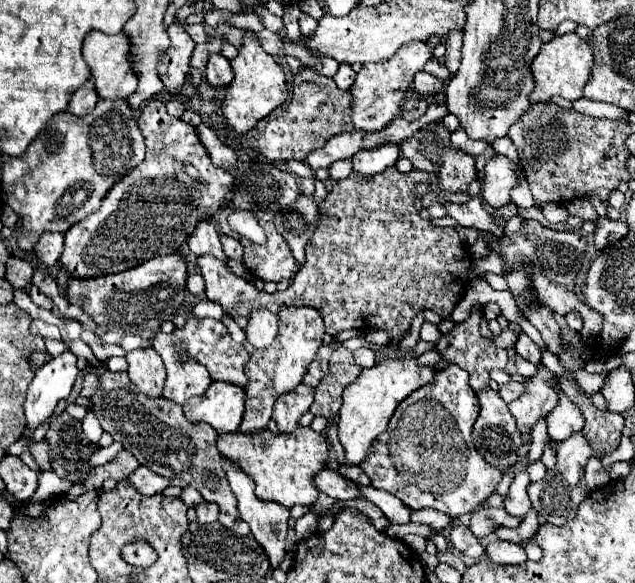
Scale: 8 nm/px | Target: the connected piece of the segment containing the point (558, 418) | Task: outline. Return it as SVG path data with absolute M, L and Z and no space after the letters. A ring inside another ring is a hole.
M559 391L559 403L547 415L547 427L549 427L549 439L553 439L555 443L561 443L571 435L579 433L585 427L585 419L581 417L581 411L577 409L577 405L565 399L565 393Z

